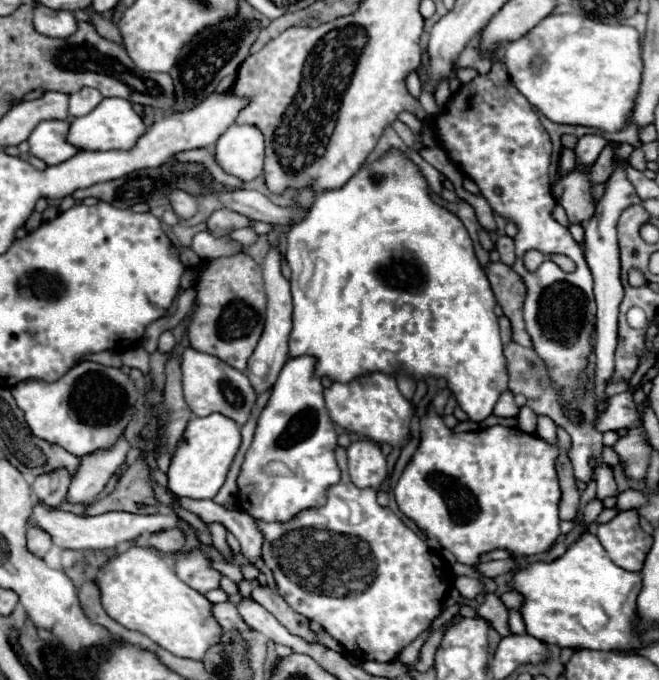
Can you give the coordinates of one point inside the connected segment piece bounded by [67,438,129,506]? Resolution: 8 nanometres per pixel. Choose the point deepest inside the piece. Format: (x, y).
(91, 478)

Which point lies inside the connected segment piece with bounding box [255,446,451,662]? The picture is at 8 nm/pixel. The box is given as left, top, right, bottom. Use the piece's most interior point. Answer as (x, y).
(394, 587)

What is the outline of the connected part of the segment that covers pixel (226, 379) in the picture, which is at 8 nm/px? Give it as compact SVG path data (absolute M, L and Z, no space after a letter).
M185 348L181 370L183 370L185 402L195 416L209 416L213 412L221 412L223 416L235 420L239 426L243 426L247 422L247 418L255 406L255 392L243 372L235 370L233 366L225 364L223 360L219 360L211 354L197 352L193 348Z

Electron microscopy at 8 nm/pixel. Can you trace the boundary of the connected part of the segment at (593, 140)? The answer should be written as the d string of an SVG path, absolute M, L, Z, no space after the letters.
M589 134L589 136L581 136L577 146L575 146L575 154L577 154L577 162L581 164L591 164L593 160L597 160L597 156L601 154L601 150L607 146L607 140L599 134Z

